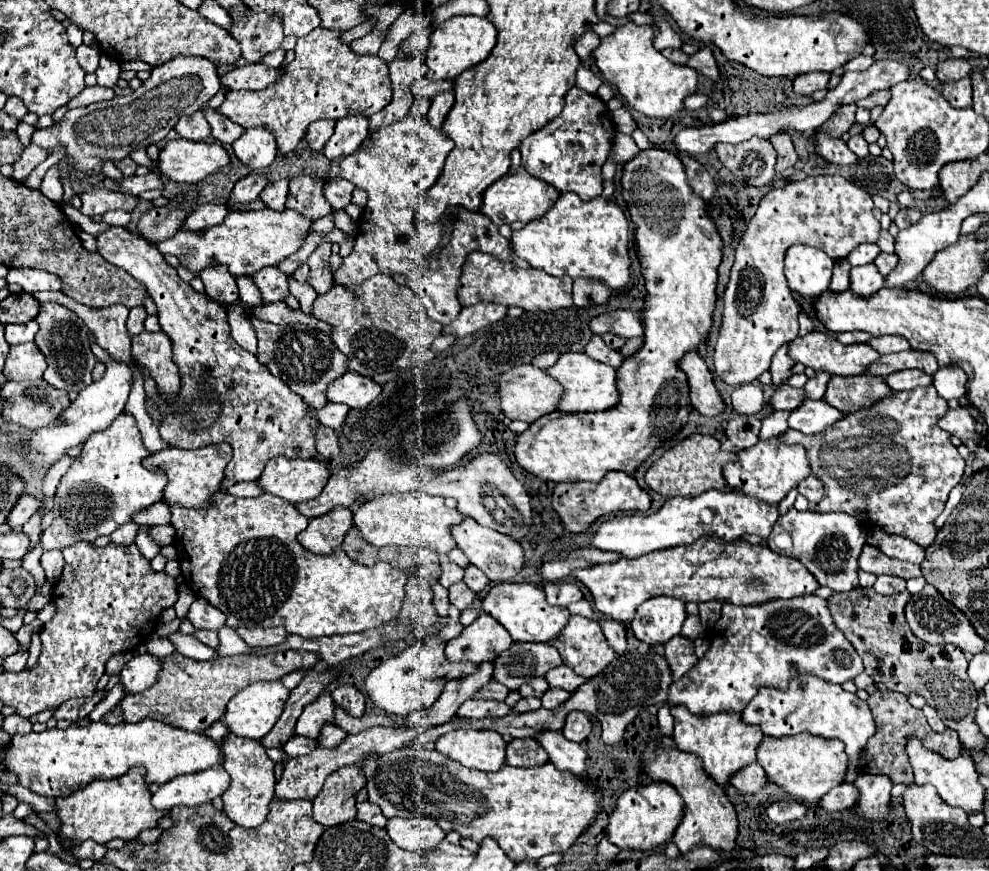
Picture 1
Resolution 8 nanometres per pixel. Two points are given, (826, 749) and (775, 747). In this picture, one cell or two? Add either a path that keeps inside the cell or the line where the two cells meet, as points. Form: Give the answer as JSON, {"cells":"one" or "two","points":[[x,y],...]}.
{"cells":"one","points":[[815,762]]}

